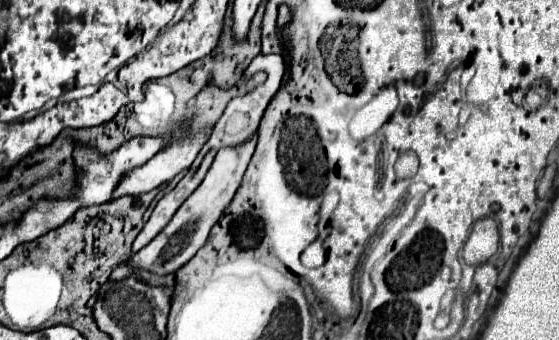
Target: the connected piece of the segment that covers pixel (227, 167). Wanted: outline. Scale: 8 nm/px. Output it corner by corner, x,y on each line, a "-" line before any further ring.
256,136
250,142
242,144
242,146
222,148
216,154
214,164
208,170
204,182
198,186
198,190
194,190
190,194
190,198
172,216
172,220
168,222
168,226
148,246
144,246
140,252
136,252
136,254
130,256
128,266
136,268
136,270
148,270
148,272
158,274
158,276
174,274
178,268
182,268
206,244
210,228
222,216
224,208
230,204
234,192
238,190
238,186
242,182
242,176
246,172
248,160
250,160
250,156
254,152
254,146
256,146

